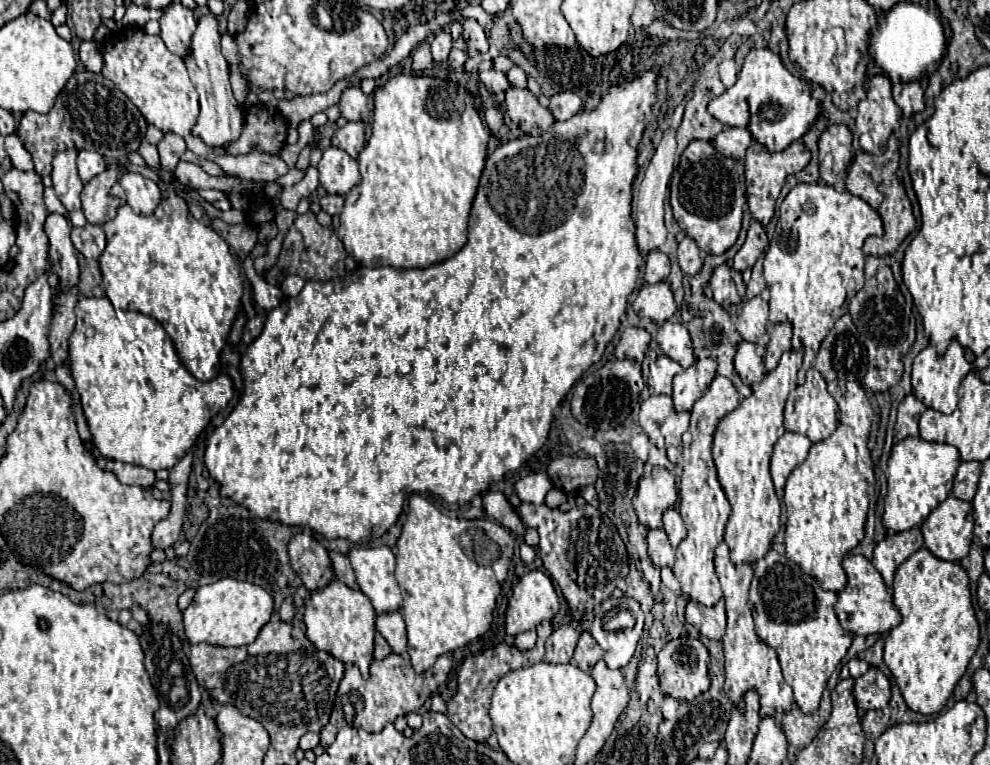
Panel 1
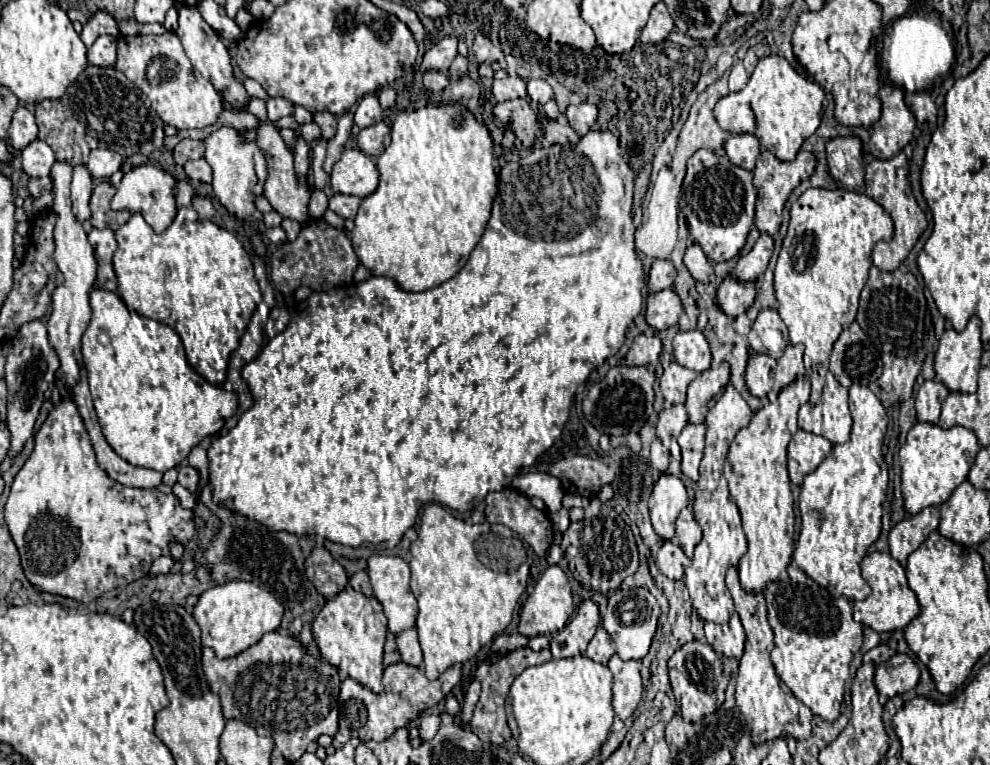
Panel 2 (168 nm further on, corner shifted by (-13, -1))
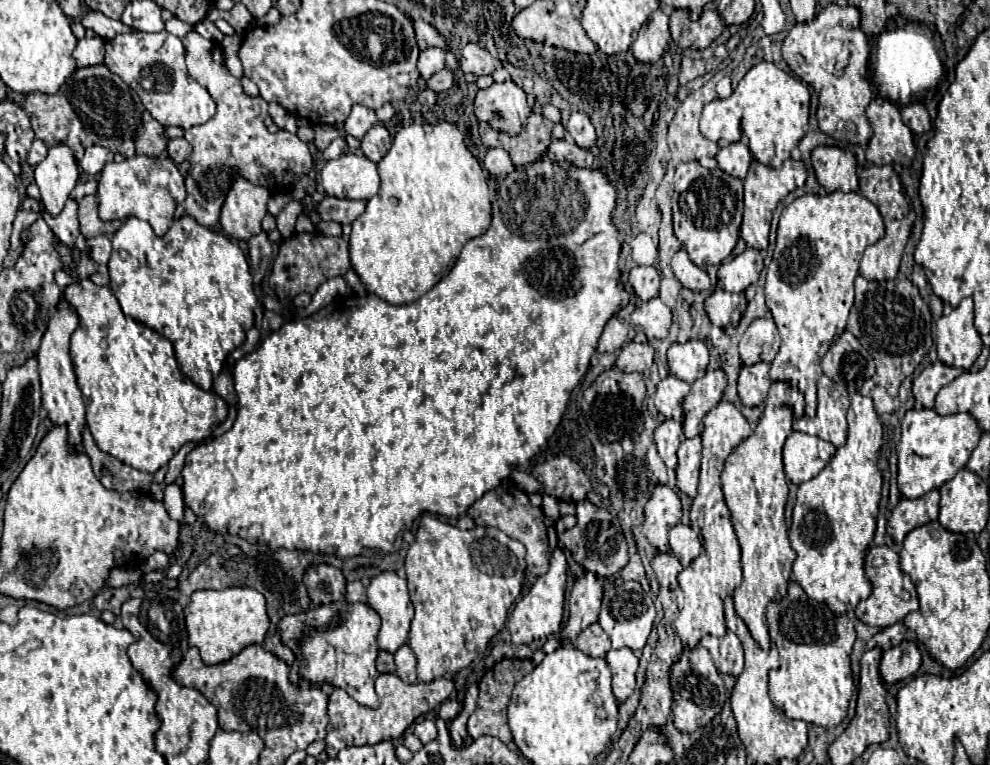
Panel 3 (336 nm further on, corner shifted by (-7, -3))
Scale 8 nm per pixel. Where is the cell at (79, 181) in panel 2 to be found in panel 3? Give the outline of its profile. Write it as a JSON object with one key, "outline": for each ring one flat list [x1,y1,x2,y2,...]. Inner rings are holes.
{"outline":[[68,199,60,215,53,217,46,211,42,214,48,227,56,235,56,239,60,243,64,243,66,247,74,247,74,241,76,241,76,237,80,233,78,231,78,215,76,215,76,209,78,209,78,203,72,201,72,199]]}

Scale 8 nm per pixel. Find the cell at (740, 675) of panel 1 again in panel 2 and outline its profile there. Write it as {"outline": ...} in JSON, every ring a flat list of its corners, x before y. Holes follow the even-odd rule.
{"outline":[[730,567,726,571,726,585,732,593,736,613,740,615,744,631,746,631,746,647,744,647,744,655,740,659,738,677,736,677,736,705,742,711,742,715,746,717,746,723,750,727,754,743,770,741,776,737,786,737,786,735,794,733,796,723,794,723,794,713,790,711,790,707,786,703,786,693,782,689,782,681,770,661,770,649,774,643,772,643,772,629,766,621,764,595,744,591,740,587,736,567]]}

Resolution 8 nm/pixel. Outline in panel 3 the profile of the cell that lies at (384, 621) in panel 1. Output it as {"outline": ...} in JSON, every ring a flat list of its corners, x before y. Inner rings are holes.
{"outline":[[408,645,400,647,396,651,394,659,396,659,396,675,404,683,418,683,418,679,416,679,416,657,414,657,412,649]]}

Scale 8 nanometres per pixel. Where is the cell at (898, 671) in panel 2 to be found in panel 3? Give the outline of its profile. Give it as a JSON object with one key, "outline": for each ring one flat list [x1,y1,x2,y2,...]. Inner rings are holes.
{"outline":[[902,641,900,645,884,651,880,661,880,675,884,683,896,683,912,677,922,663,920,649,914,641]]}

